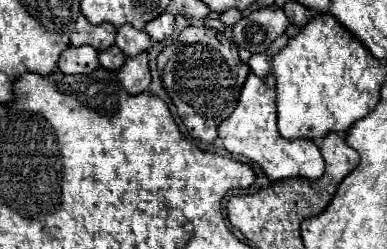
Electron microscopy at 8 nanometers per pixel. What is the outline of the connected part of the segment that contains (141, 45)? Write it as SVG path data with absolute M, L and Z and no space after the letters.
M126 23L124 27L118 27L116 45L122 49L124 55L134 57L142 51L148 51L152 47L152 39L144 31L140 31L140 29Z

